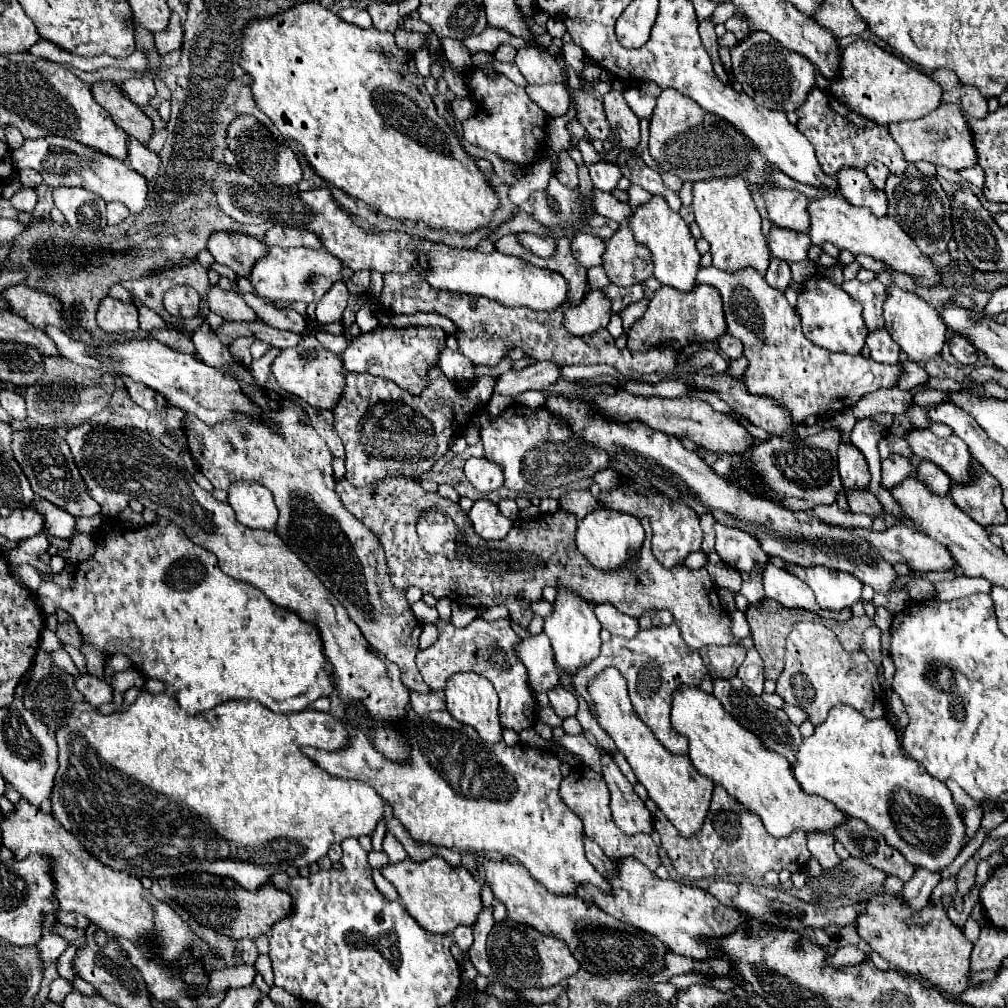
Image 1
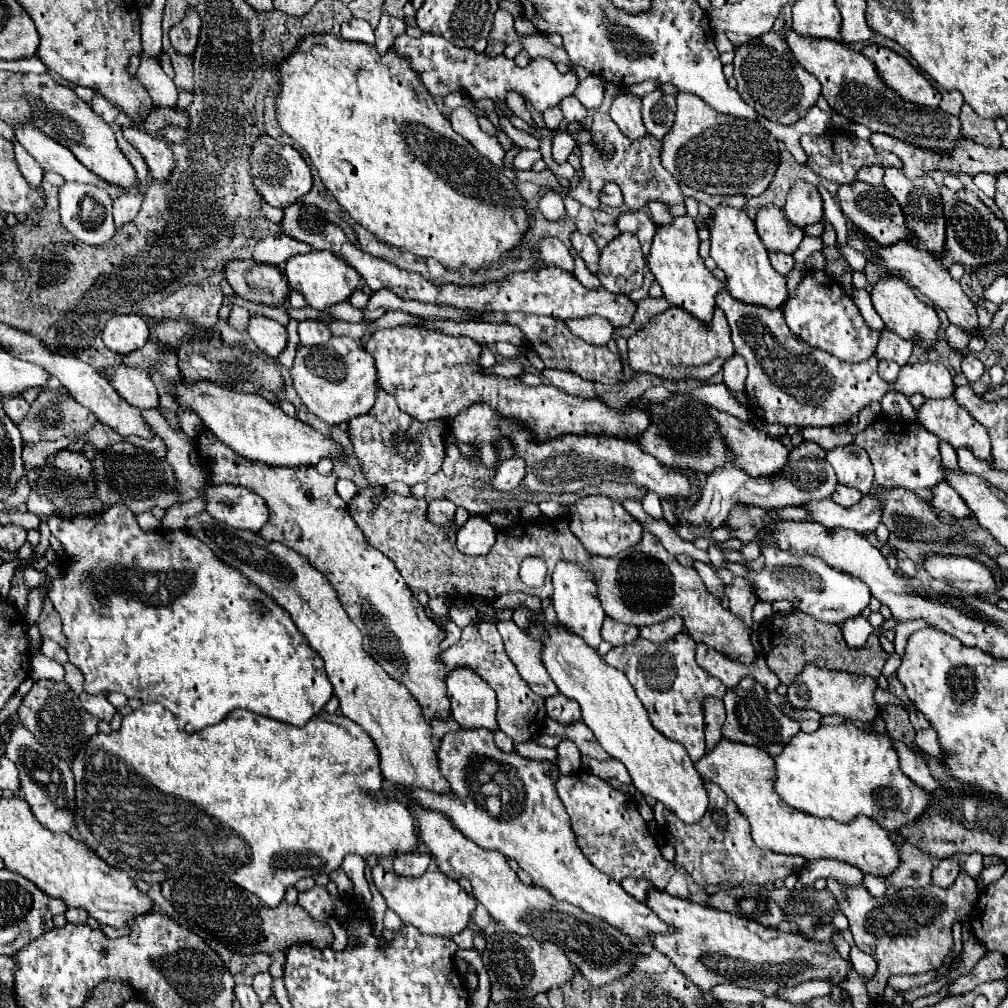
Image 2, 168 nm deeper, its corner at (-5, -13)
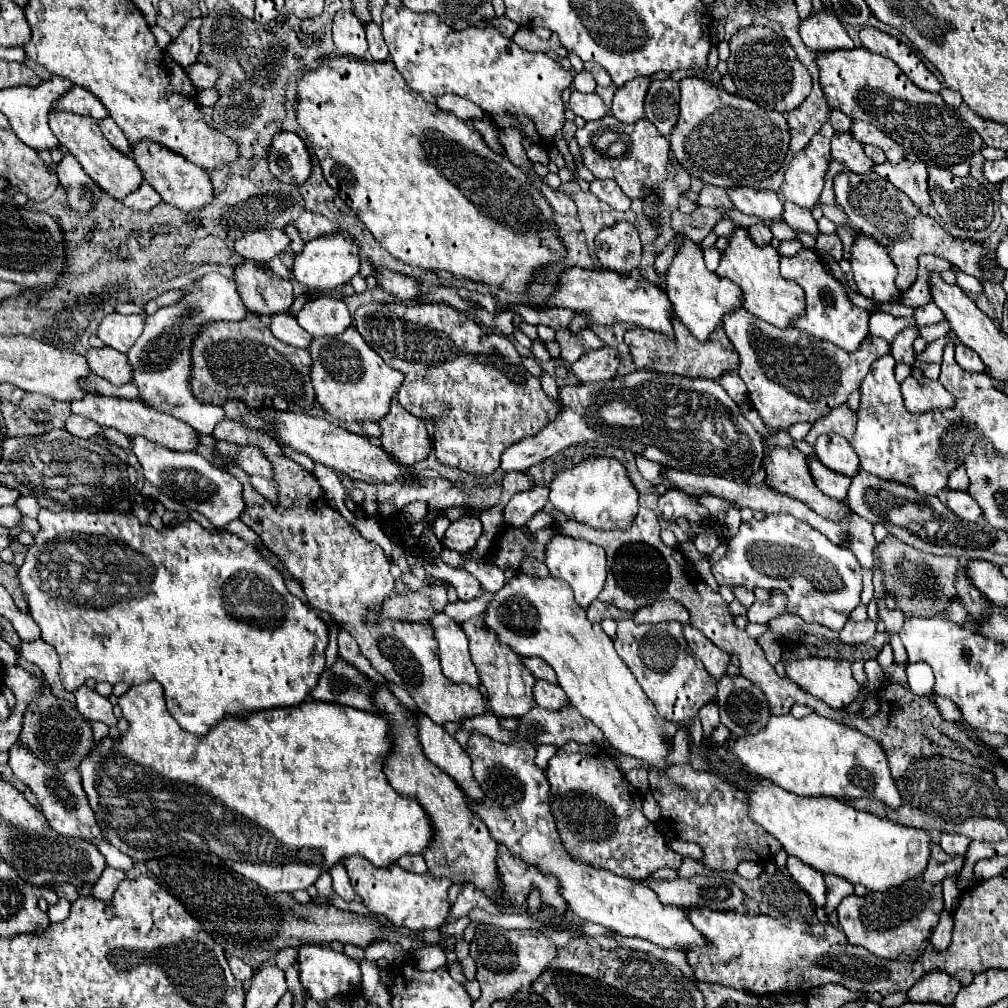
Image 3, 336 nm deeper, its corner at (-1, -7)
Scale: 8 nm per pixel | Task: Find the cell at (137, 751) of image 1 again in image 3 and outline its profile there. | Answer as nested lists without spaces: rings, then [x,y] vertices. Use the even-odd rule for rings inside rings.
[[[146,682],[130,688],[124,696],[120,696],[118,706],[122,708],[124,718],[128,720],[128,732],[124,732],[118,740],[112,740],[110,736],[102,738],[100,744],[96,744],[90,750],[90,756],[86,756],[78,772],[82,776],[82,788],[88,796],[90,808],[96,814],[96,820],[102,830],[102,838],[130,856],[134,862],[148,862],[154,858],[162,856],[198,856],[198,860],[210,860],[212,864],[222,864],[224,868],[230,868],[244,878],[256,882],[260,888],[266,892],[296,892],[296,890],[306,890],[310,884],[316,882],[316,878],[322,874],[322,862],[324,862],[324,872],[328,872],[336,862],[342,858],[360,854],[368,858],[374,866],[388,866],[394,864],[400,856],[404,854],[418,854],[422,852],[430,838],[432,838],[432,828],[428,822],[426,812],[414,798],[404,798],[400,796],[386,780],[382,772],[382,762],[386,760],[390,752],[390,740],[386,736],[388,732],[388,722],[372,712],[356,710],[350,706],[340,706],[340,704],[328,704],[328,702],[318,702],[318,700],[306,700],[298,708],[274,708],[274,710],[260,710],[252,712],[246,716],[246,720],[234,720],[232,716],[224,718],[220,724],[210,728],[206,736],[194,736],[180,728],[180,724],[168,714],[166,710],[166,700],[162,686],[158,682]]]

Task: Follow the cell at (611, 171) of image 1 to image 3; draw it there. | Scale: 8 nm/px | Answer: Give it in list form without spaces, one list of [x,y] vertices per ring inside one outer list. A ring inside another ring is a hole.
[[[594,180],[590,184],[590,192],[614,210],[624,212],[630,208],[630,198],[618,188],[618,184],[614,184],[614,180]]]

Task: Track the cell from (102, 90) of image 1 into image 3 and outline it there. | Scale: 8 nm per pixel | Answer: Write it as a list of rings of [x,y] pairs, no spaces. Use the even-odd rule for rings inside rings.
[[[138,140],[132,146],[132,154],[134,154],[134,162],[140,166],[144,174],[144,180],[162,196],[164,202],[184,212],[190,212],[194,208],[206,206],[206,202],[212,200],[214,192],[206,172],[196,164],[190,164],[188,160],[184,160],[184,156],[178,156],[176,152],[170,152],[162,144],[154,144],[150,140]]]

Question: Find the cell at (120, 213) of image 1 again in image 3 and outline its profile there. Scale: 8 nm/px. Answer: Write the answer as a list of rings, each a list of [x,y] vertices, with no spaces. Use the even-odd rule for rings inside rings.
[[[140,184],[138,190],[130,192],[126,198],[122,198],[120,202],[132,210],[150,210],[154,208],[162,198],[158,196],[158,192],[154,192],[154,188],[150,188],[150,184]]]

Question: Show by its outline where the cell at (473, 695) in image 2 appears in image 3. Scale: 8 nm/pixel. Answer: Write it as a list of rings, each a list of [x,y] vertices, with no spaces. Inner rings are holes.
[[[444,612],[430,618],[434,626],[434,638],[438,642],[440,650],[440,662],[442,672],[450,682],[464,682],[472,688],[478,688],[482,684],[478,670],[470,658],[468,652],[468,638],[462,632],[460,624],[444,616]]]

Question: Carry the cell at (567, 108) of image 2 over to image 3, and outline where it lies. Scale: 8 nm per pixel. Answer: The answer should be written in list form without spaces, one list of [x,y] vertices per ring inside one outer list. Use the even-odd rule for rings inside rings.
[[[574,90],[568,102],[570,102],[570,110],[576,116],[582,116],[586,122],[588,120],[598,120],[598,118],[608,114],[608,108],[604,106],[602,98],[596,96],[596,94],[582,94],[582,92]]]

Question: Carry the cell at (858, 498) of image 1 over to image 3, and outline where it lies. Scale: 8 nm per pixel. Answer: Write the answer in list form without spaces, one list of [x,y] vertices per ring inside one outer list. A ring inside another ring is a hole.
[[[810,460],[808,462],[808,468],[810,468],[810,474],[814,476],[816,486],[826,496],[830,496],[832,500],[846,500],[848,488],[850,488],[850,482],[852,482],[848,476],[842,476],[838,472],[832,472],[830,468],[822,466],[820,460]]]

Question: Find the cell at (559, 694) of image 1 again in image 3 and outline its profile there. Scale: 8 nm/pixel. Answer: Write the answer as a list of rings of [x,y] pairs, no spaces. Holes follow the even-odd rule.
[[[536,680],[534,700],[540,708],[546,708],[546,710],[562,710],[570,704],[568,696],[562,692],[562,688],[558,688],[554,684],[548,684],[544,680]]]

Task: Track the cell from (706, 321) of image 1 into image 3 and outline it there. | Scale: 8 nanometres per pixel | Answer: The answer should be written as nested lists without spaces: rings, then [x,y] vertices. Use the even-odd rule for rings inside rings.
[[[674,318],[672,324],[674,324],[674,338],[662,332],[636,332],[636,328],[624,334],[624,340],[632,354],[632,362],[638,368],[656,370],[664,374],[678,374],[686,378],[714,378],[714,380],[720,378],[722,372],[726,370],[732,372],[738,368],[738,354],[734,352],[734,346],[730,344],[728,336],[720,326],[710,334],[706,342],[700,342],[698,338],[690,336],[690,332],[686,332],[686,326],[678,318]]]

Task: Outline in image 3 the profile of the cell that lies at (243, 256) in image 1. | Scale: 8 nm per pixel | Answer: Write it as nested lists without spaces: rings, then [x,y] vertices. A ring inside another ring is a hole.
[[[244,260],[234,268],[234,282],[246,308],[256,314],[288,312],[294,302],[292,282],[276,276],[262,264]]]

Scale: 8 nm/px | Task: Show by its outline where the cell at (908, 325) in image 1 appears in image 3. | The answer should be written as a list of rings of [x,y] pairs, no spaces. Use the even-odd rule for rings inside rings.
[[[858,234],[852,246],[852,274],[858,292],[876,304],[896,302],[900,290],[896,288],[896,266],[888,252],[864,234]]]

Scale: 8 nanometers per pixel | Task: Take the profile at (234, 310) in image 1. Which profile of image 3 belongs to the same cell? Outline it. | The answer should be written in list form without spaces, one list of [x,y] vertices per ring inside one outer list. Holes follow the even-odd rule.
[[[272,314],[270,316],[270,326],[268,330],[282,340],[284,344],[290,346],[298,346],[298,348],[306,348],[312,340],[312,336],[308,336],[296,322],[296,318],[290,318],[288,314]]]

